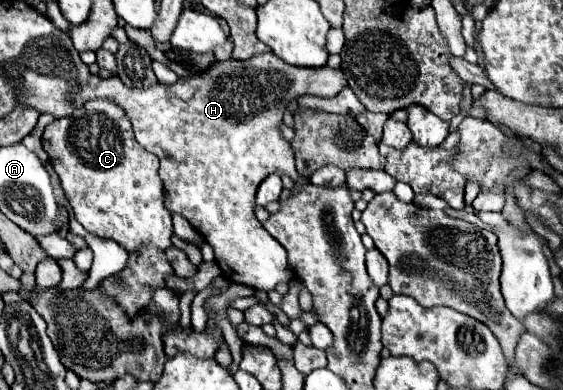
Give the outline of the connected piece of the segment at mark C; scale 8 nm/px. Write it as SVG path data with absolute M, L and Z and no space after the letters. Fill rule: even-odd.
M92 100L74 110L72 116L54 120L42 134L42 144L50 156L50 164L62 180L64 194L74 218L92 234L116 240L126 250L136 250L144 242L156 244L160 250L172 246L172 220L162 202L162 180L158 176L158 158L146 152L134 138L132 124L120 106L110 100Z

